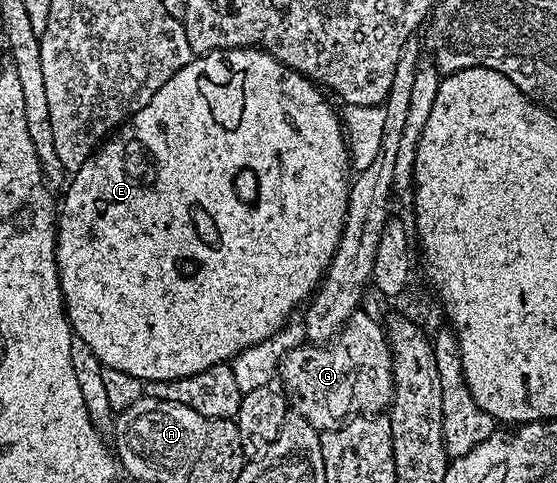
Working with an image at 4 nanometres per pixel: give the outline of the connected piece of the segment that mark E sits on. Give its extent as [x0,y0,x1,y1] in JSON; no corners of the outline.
[56,49,350,383]

